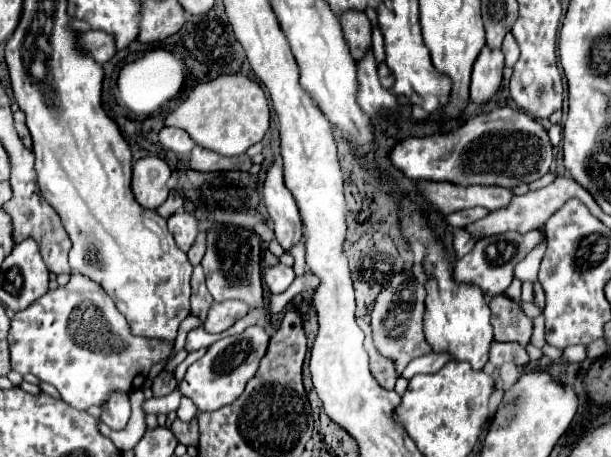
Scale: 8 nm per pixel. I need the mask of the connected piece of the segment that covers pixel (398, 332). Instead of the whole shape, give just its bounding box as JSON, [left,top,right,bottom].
[371,263,429,373]

